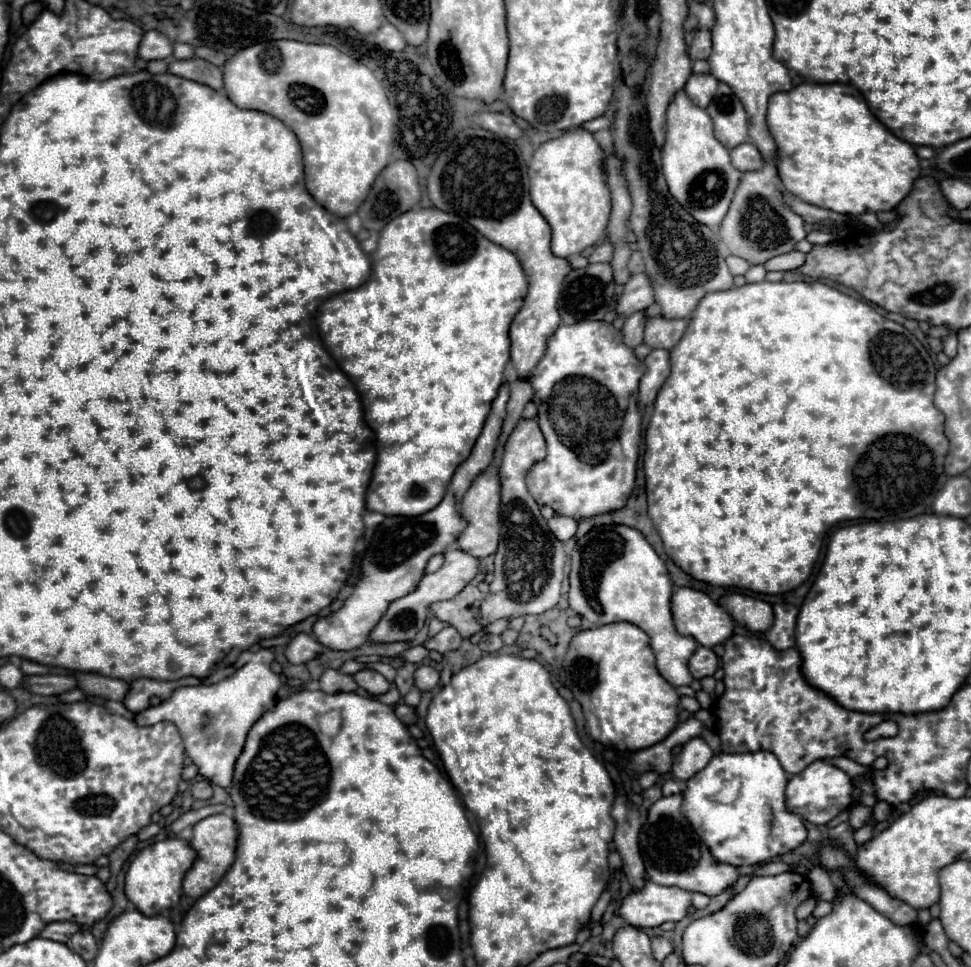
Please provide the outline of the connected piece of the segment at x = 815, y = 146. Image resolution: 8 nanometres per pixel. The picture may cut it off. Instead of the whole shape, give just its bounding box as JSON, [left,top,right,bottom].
[768,82,920,214]

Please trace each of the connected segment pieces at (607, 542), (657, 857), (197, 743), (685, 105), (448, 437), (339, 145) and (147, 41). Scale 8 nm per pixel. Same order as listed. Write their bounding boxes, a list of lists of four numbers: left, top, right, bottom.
[[568,526,698,688],[640,794,736,896],[134,650,282,788],[662,92,742,228],[316,208,528,516],[224,40,394,218],[138,30,172,62]]

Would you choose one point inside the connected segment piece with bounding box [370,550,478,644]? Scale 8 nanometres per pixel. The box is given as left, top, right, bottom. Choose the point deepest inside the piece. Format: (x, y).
(405, 617)

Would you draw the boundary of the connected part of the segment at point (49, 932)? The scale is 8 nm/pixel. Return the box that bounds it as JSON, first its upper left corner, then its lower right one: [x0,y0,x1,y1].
[40,922,80,942]

